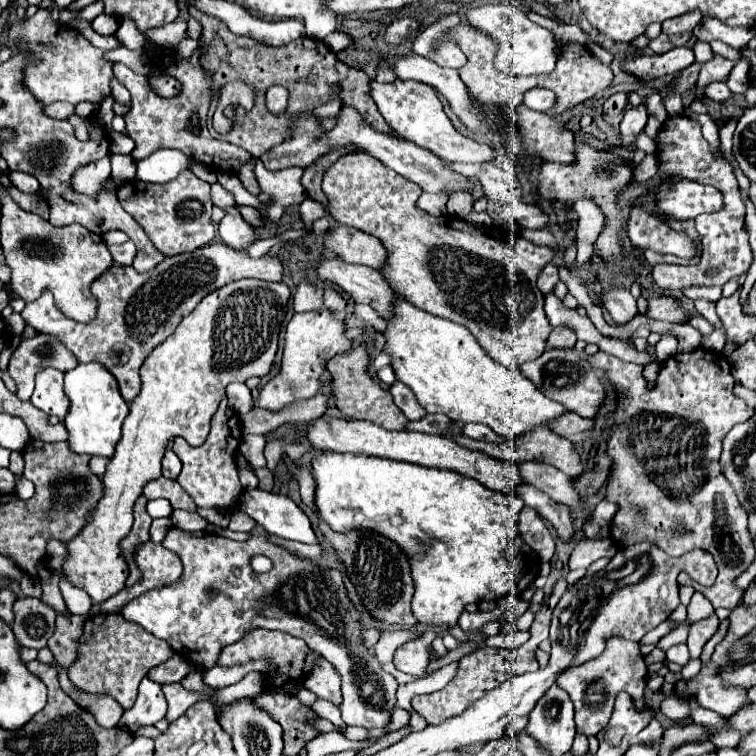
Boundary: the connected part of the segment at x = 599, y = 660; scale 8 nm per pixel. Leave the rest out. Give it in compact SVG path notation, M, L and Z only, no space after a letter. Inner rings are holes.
M612 638L608 640L604 652L596 656L596 660L590 660L588 664L580 664L576 668L568 668L558 676L560 688L564 688L570 694L570 700L576 708L576 728L578 732L584 732L586 736L598 734L602 728L608 726L608 720L614 712L614 700L620 692L628 692L634 700L636 710L644 710L644 688L646 688L646 664L644 656L640 652L640 646L630 640Z

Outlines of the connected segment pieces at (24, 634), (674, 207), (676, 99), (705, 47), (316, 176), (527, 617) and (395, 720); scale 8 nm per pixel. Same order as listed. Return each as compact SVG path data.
M18 598L14 604L16 620L12 630L18 644L26 648L44 648L56 628L56 612L38 598Z
M682 180L678 184L660 184L656 196L656 206L670 218L688 220L704 212L718 212L722 202L722 192L712 186Z
M668 94L668 100L666 100L666 110L668 114L684 114L684 102L682 102L682 96L680 94Z
M698 42L696 46L694 46L694 54L696 54L696 62L700 62L700 64L704 64L708 58L712 58L712 48L710 48L710 44L708 42Z
M332 152L332 156L324 156L324 160L316 160L316 164L310 164L310 166L306 168L306 174L302 176L302 186L304 186L306 194L308 194L312 200L328 206L328 198L324 196L324 192L322 192L322 188L320 188L320 184L322 184L322 174L324 174L340 156L344 156L344 154L348 154L348 152L342 152L342 154L340 154L340 152Z
M526 610L526 612L520 614L520 616L512 616L510 622L512 622L518 630L530 630L530 626L532 626L532 622L534 622L534 612L532 612L532 610Z
M395 707L392 711L391 722L387 726L386 730L388 732L393 732L400 729L402 726L409 724L410 714L408 711Z

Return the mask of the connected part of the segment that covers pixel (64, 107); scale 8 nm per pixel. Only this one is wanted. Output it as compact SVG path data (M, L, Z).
M54 102L50 106L44 106L44 114L50 118L68 118L74 114L74 106L72 104L64 104L64 102Z

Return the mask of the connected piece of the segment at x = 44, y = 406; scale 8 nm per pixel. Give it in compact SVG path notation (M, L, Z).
M40 370L36 376L36 390L30 402L48 416L58 416L60 420L64 420L64 414L68 414L68 396L64 394L62 384L64 374L60 370Z

